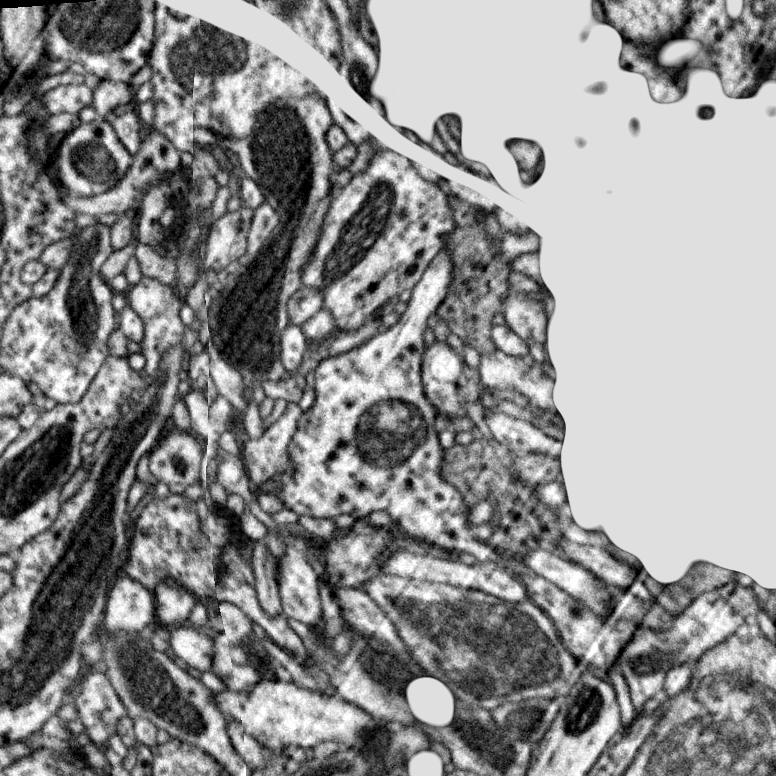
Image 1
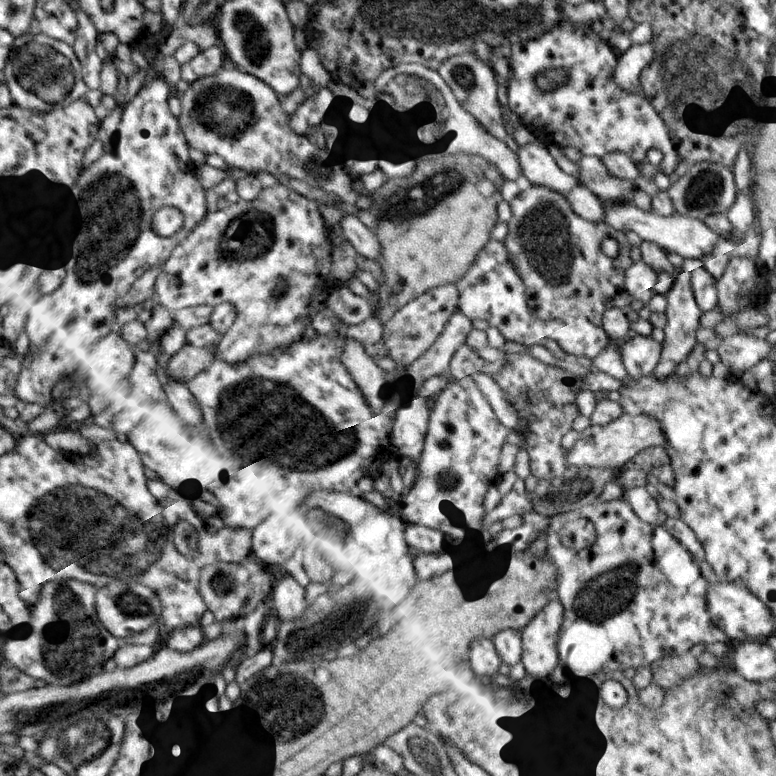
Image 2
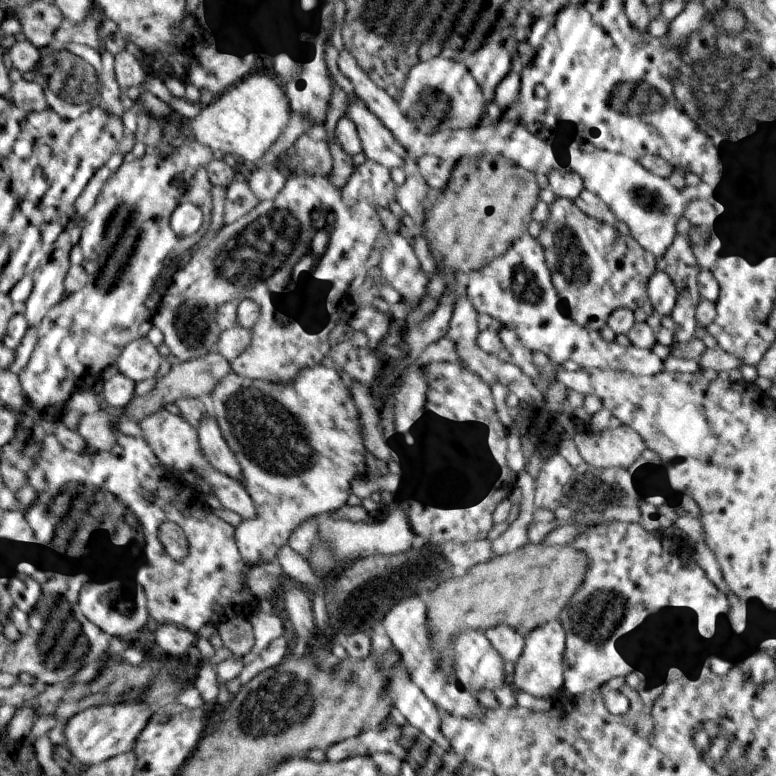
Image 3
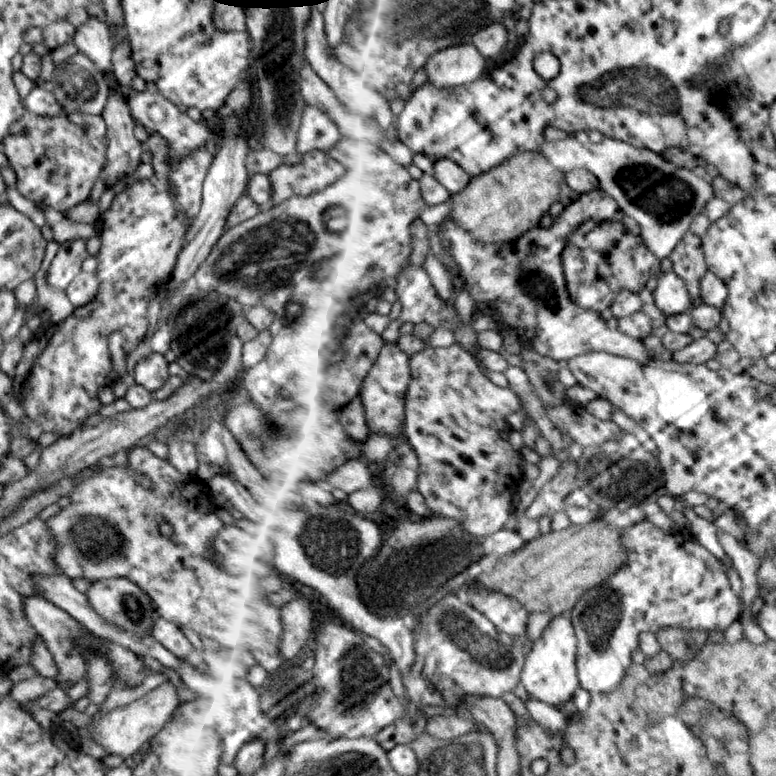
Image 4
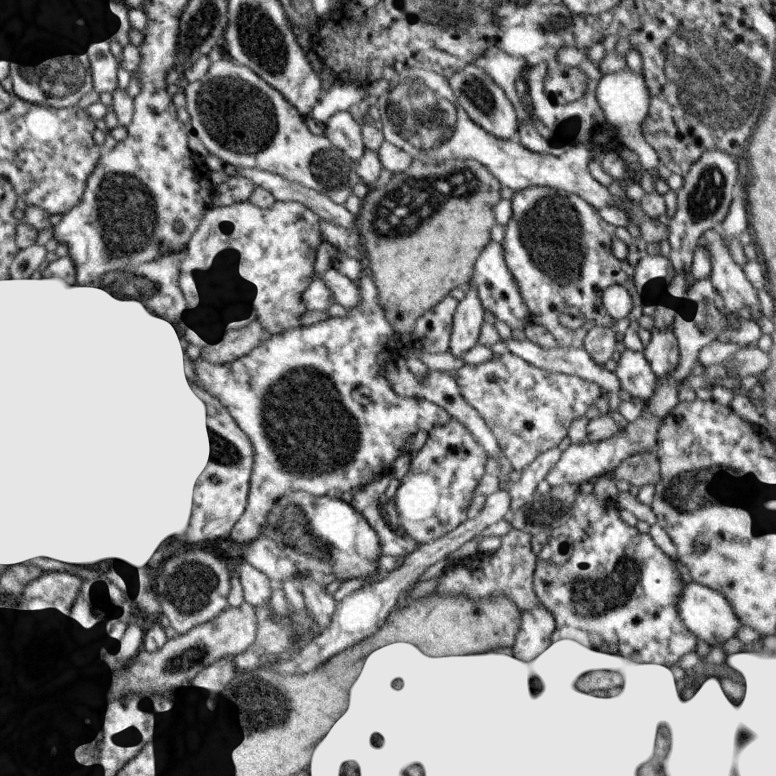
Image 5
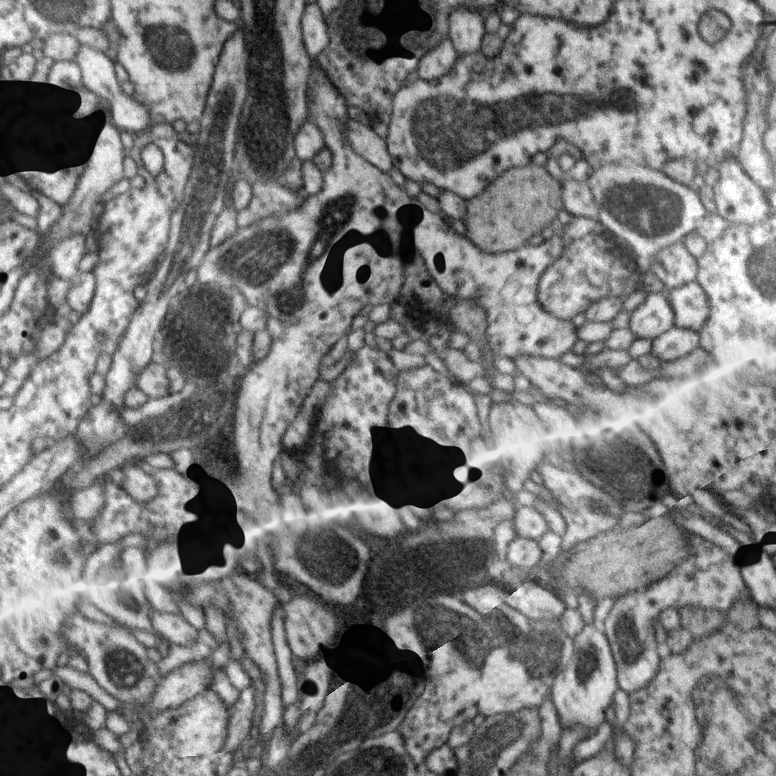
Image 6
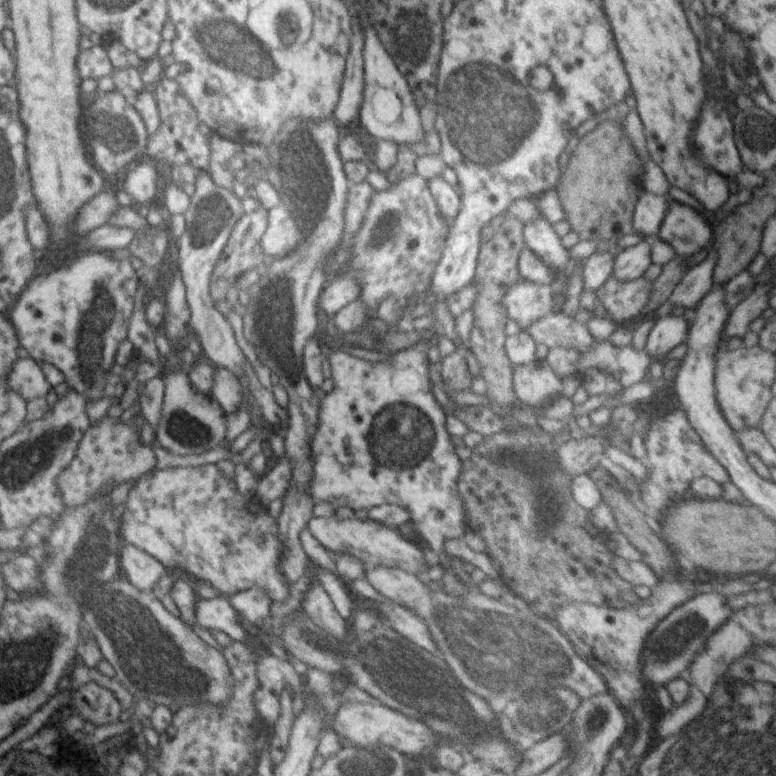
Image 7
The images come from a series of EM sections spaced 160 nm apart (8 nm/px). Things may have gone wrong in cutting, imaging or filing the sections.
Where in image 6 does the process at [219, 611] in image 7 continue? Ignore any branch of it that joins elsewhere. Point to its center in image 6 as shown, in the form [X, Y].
[175, 629]

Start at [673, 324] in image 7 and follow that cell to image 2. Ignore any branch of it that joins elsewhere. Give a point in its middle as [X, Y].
[640, 281]

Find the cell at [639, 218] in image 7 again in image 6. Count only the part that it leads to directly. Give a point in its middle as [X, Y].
[576, 198]

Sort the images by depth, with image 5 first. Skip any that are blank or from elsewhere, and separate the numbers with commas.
5, 2, 3, 4, 6, 1, 7

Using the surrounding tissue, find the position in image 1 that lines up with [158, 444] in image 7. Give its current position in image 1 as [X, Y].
[155, 467]

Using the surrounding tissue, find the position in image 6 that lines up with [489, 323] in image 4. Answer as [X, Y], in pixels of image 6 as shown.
[467, 338]

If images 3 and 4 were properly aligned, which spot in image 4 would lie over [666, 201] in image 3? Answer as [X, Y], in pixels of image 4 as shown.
[668, 194]

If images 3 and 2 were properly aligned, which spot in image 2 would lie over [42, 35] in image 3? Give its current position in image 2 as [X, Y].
[26, 34]

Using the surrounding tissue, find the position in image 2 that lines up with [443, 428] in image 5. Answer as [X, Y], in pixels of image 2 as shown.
[447, 417]

